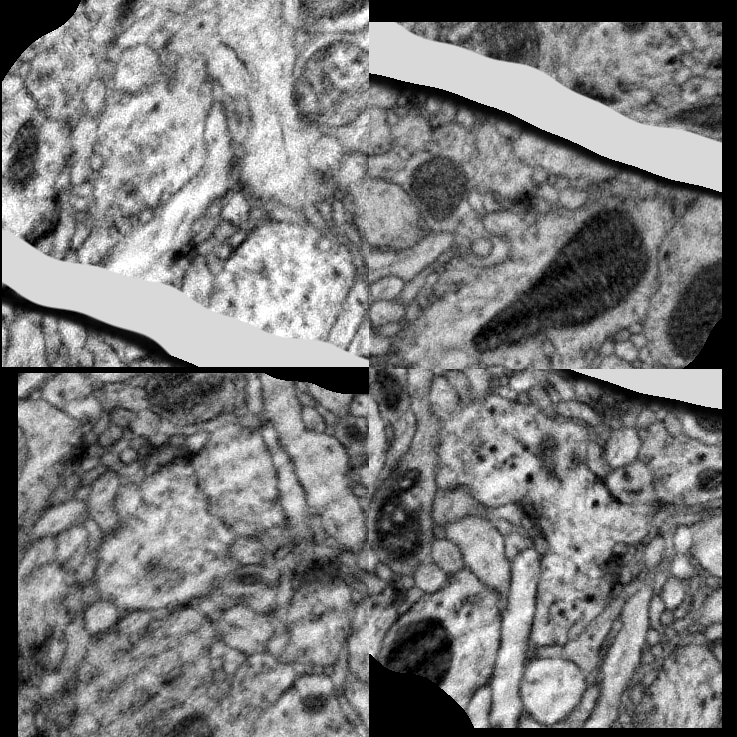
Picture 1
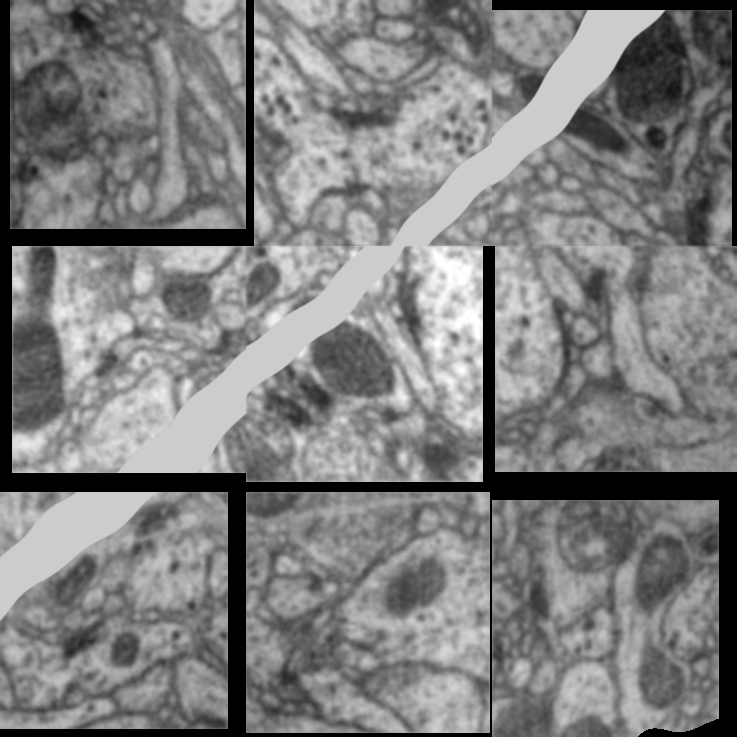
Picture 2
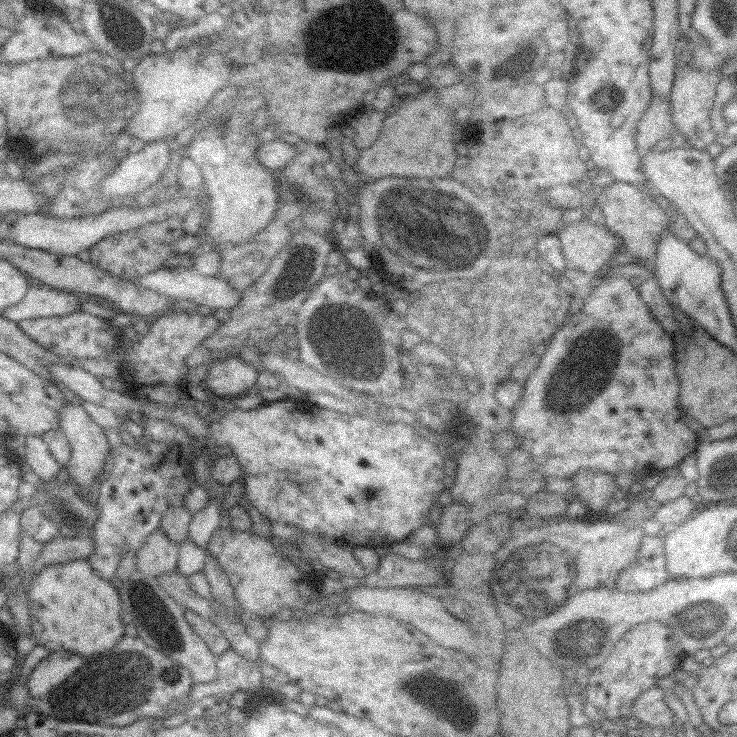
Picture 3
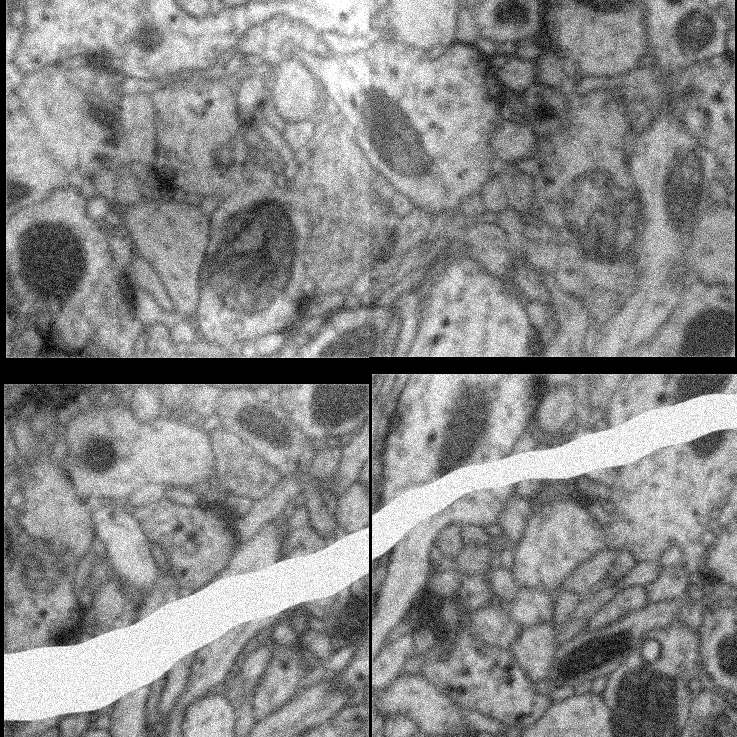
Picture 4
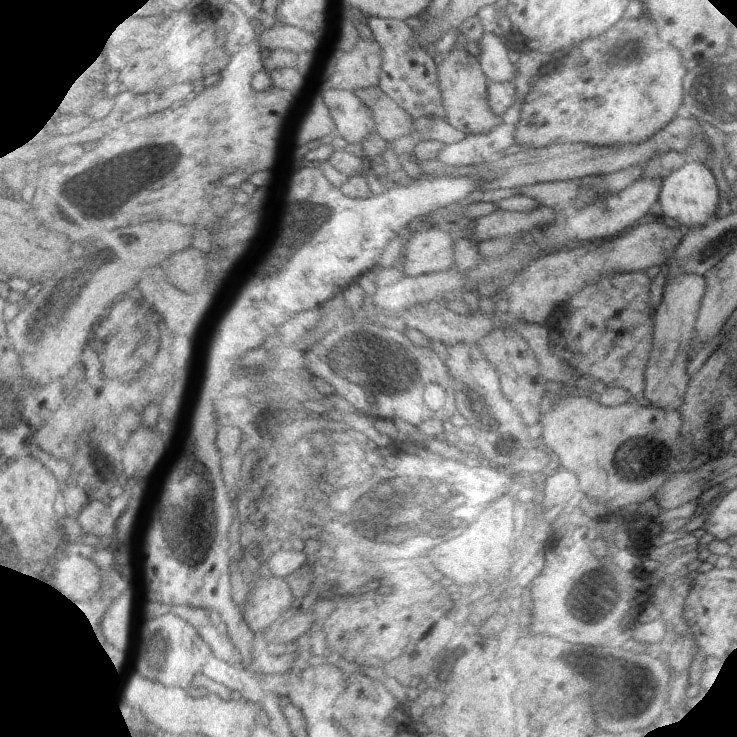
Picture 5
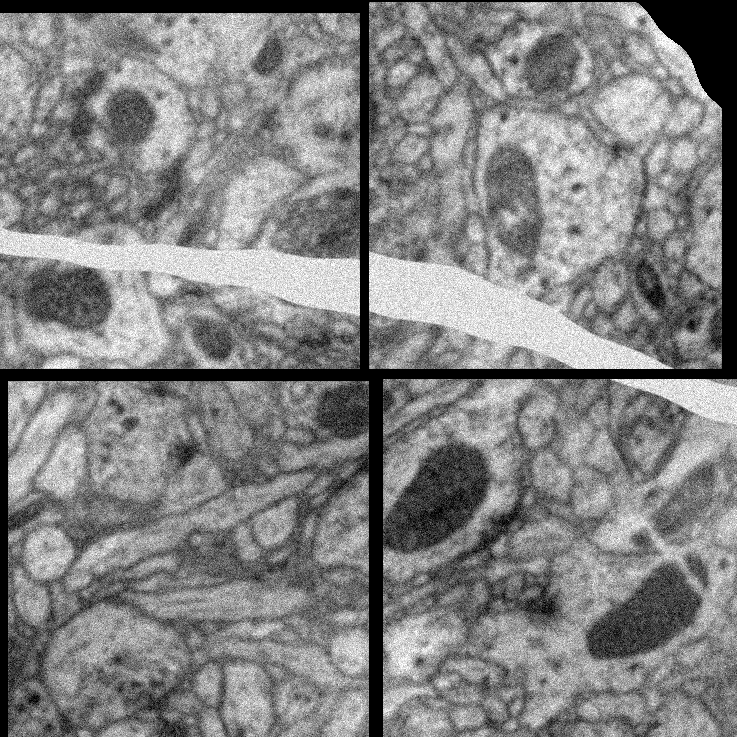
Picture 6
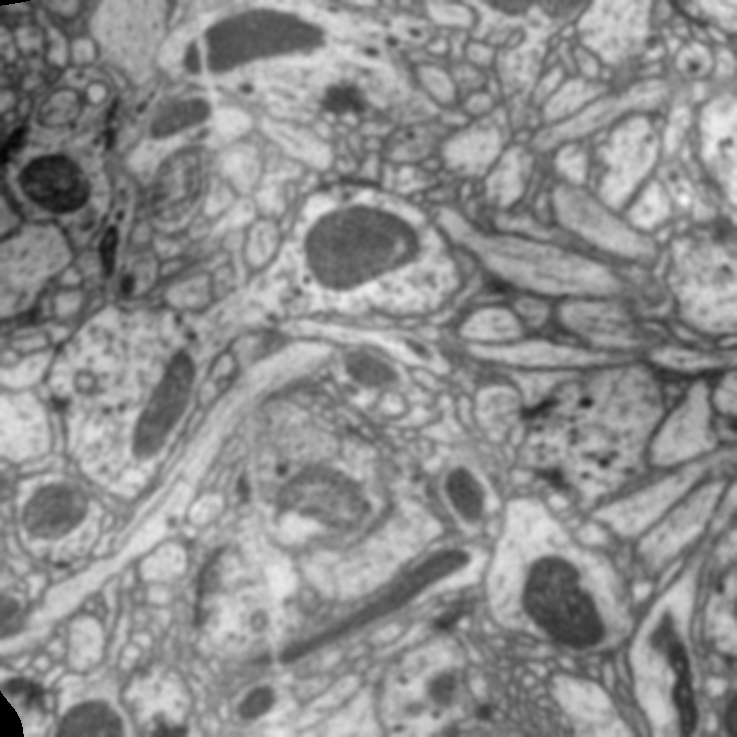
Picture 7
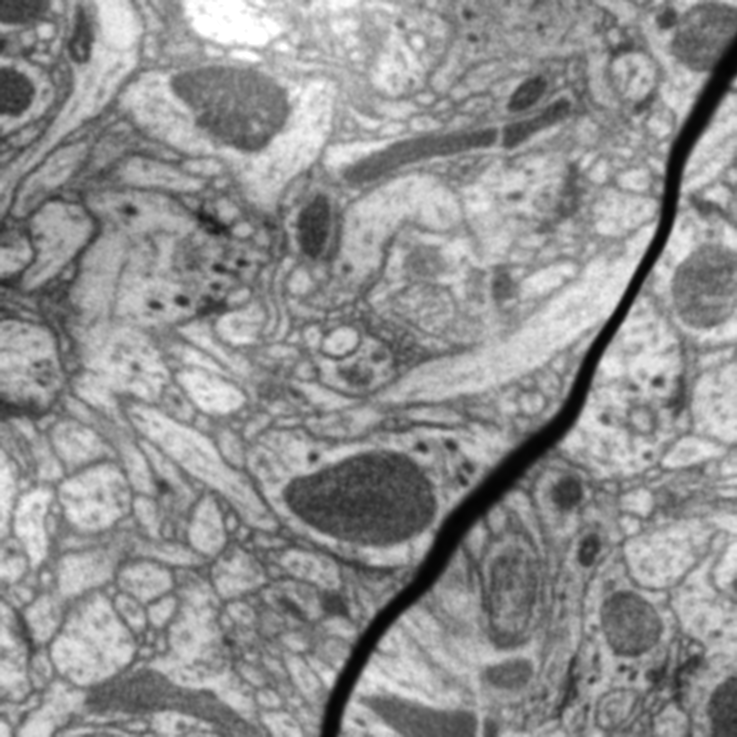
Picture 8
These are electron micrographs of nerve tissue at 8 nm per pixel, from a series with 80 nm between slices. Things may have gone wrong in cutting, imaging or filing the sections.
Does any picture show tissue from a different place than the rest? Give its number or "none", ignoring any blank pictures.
none

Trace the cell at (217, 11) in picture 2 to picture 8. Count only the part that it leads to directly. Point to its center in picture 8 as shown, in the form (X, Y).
(9, 252)

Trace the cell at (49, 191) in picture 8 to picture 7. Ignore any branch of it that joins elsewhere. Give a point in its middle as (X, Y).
(688, 522)

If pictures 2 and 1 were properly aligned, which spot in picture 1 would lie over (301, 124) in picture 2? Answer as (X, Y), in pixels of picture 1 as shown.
(579, 554)

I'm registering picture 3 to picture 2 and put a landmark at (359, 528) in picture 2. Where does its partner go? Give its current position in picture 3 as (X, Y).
(514, 321)

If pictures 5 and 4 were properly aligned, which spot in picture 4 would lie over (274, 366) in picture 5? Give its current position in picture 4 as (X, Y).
(408, 285)

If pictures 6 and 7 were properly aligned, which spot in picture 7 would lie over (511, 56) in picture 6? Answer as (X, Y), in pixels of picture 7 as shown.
(80, 537)

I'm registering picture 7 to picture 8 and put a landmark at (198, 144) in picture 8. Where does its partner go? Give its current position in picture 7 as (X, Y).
(583, 561)

